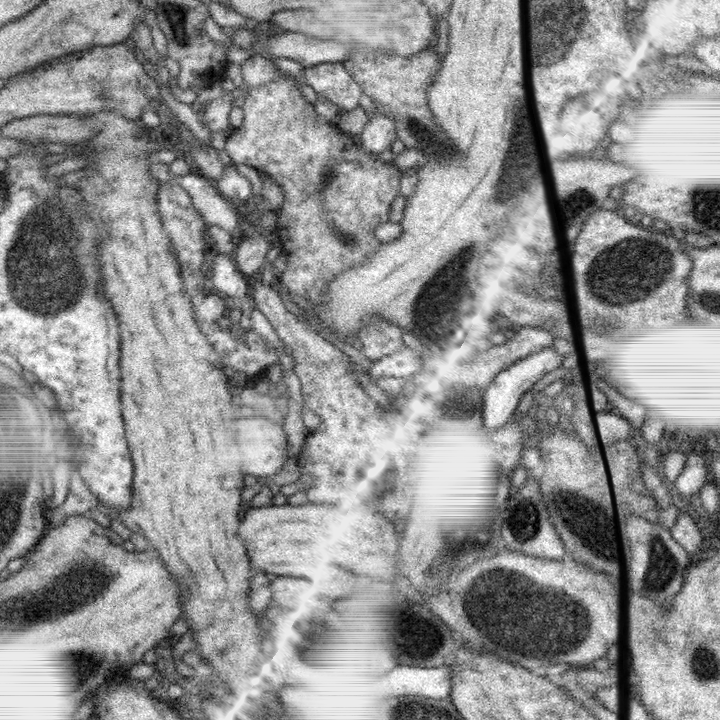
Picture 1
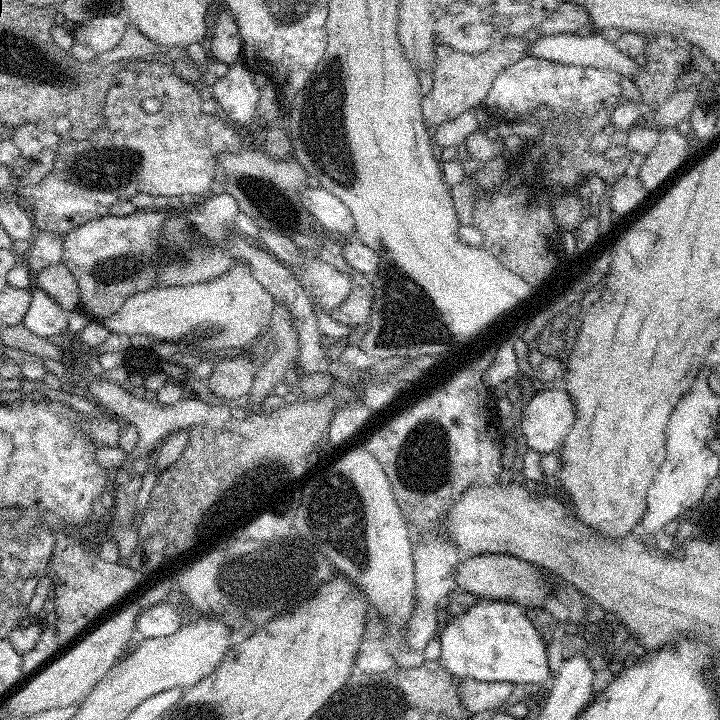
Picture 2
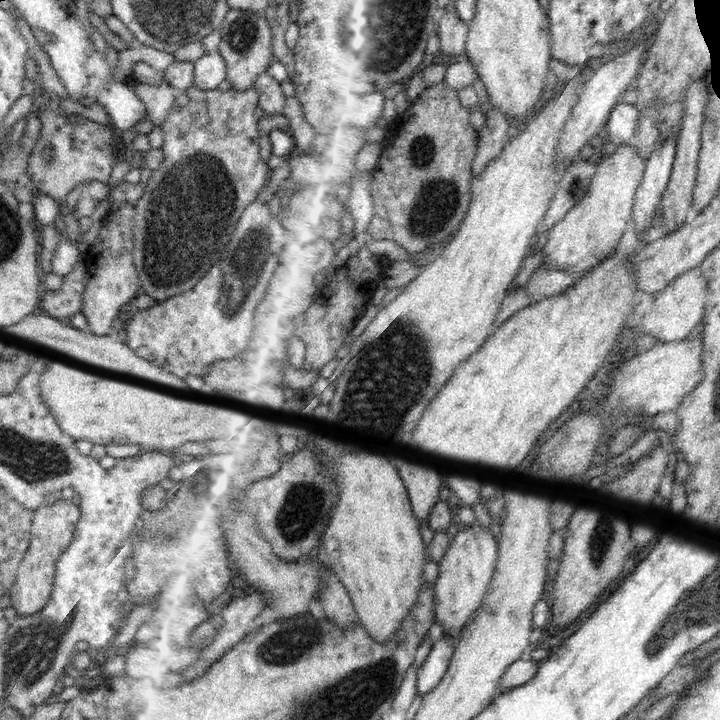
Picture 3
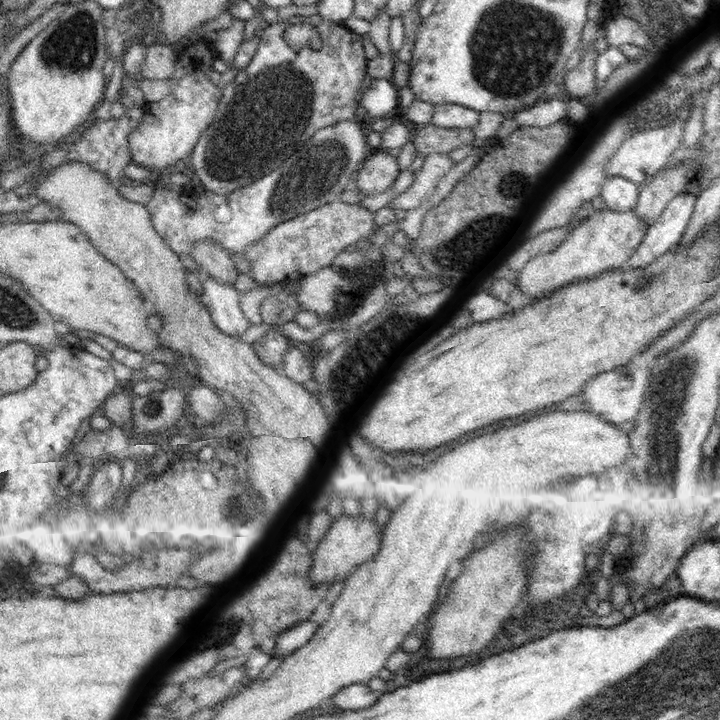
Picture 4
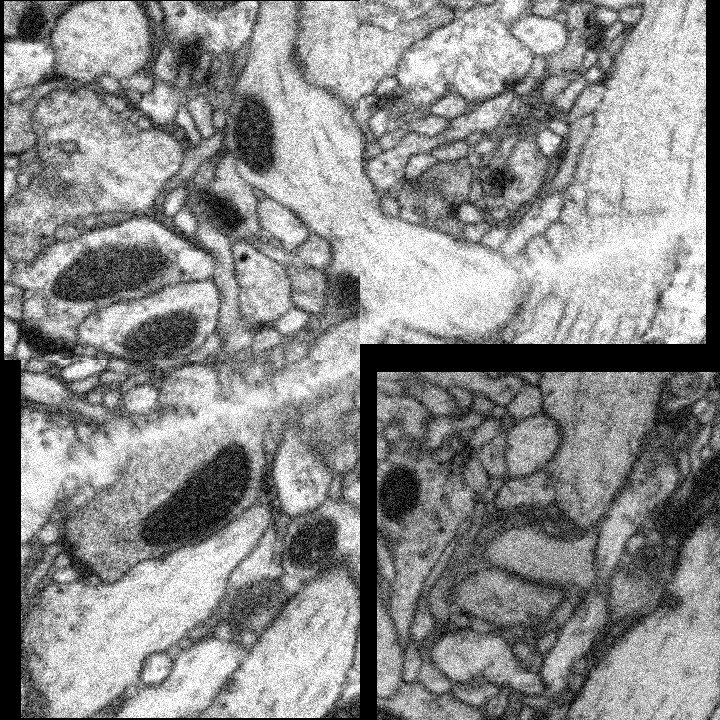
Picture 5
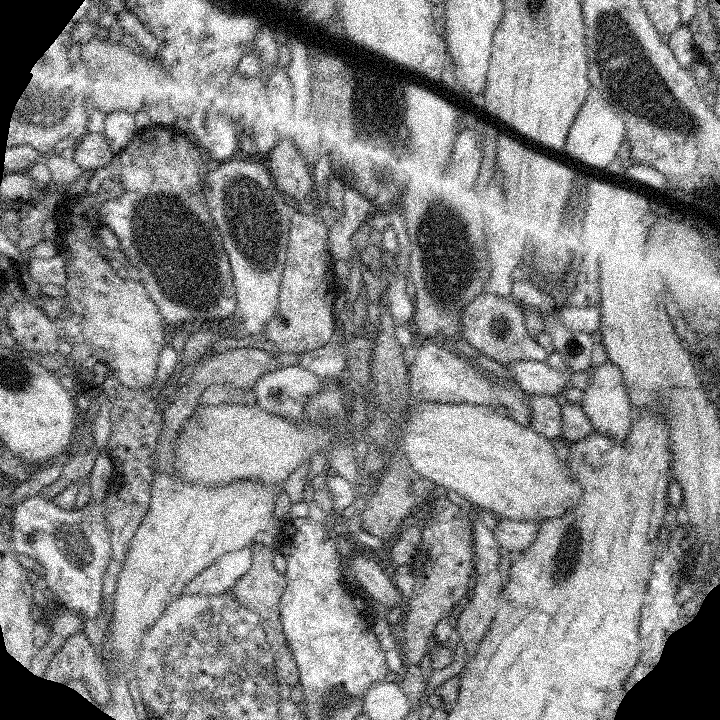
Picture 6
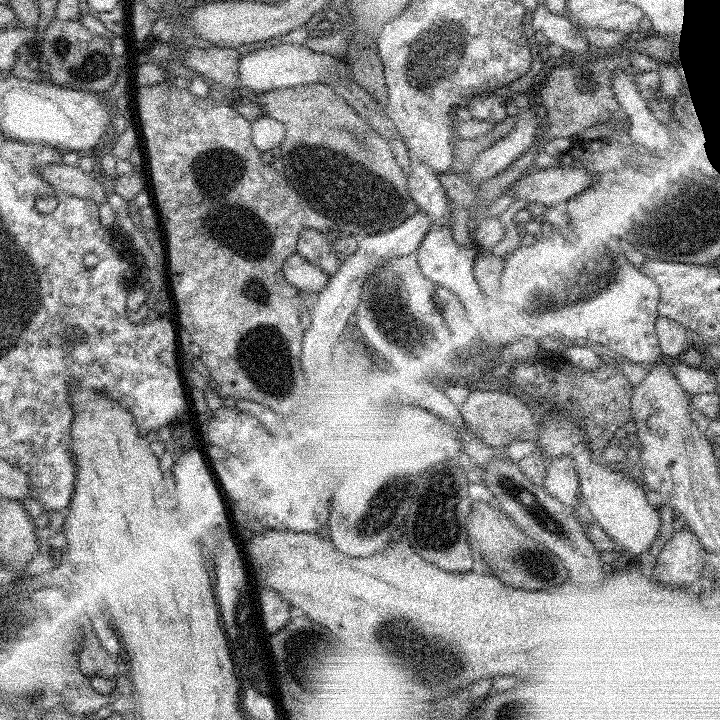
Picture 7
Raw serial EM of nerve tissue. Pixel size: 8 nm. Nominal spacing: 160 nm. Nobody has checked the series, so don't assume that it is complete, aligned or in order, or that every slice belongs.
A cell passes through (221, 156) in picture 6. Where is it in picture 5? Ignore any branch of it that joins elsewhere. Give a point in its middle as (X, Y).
(96, 365)

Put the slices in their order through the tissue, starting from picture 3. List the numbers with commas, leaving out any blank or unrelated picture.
3, 4, 6, 5, 2, 1, 7

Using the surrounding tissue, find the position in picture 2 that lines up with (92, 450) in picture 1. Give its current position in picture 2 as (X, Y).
(700, 447)

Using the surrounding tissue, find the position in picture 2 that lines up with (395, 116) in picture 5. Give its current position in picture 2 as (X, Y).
(485, 144)

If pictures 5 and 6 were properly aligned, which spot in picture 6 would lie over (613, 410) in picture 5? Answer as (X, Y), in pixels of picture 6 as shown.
(634, 465)

